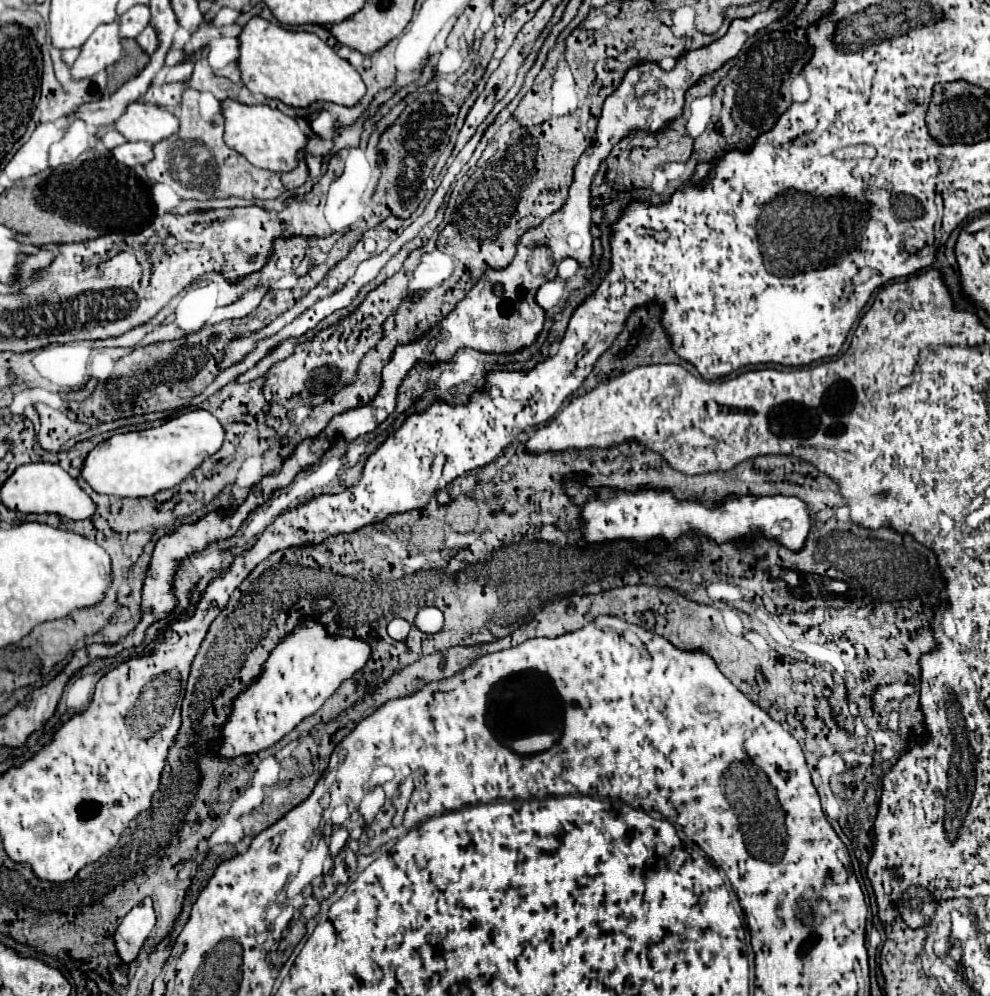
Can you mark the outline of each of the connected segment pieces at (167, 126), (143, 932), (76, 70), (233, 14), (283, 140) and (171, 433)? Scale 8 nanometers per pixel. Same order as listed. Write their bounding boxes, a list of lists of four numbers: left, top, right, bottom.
[[114,102,178,142],[114,898,154,964],[72,20,122,78],[214,8,239,26],[220,98,306,172],[80,410,224,496]]

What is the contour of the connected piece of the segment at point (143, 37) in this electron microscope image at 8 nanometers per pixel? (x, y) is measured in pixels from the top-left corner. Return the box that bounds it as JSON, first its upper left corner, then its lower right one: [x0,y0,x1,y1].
[136,26,158,54]

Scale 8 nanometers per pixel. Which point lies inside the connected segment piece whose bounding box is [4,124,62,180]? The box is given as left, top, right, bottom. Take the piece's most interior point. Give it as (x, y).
(31, 158)

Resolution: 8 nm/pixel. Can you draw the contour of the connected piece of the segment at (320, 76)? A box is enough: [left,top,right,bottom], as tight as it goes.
[238,16,366,106]

